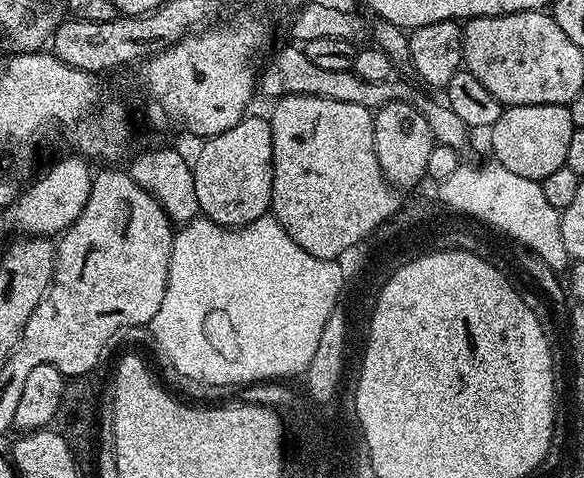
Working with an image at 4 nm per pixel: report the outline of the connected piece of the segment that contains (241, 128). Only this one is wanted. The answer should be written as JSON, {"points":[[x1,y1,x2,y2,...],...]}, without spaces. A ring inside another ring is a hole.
{"points":[[245,116,230,131,214,135,203,142,204,145,191,162,194,175,194,195,198,195,200,213,214,223,235,227,248,225,254,219,265,216,272,208,272,127,260,117]]}

